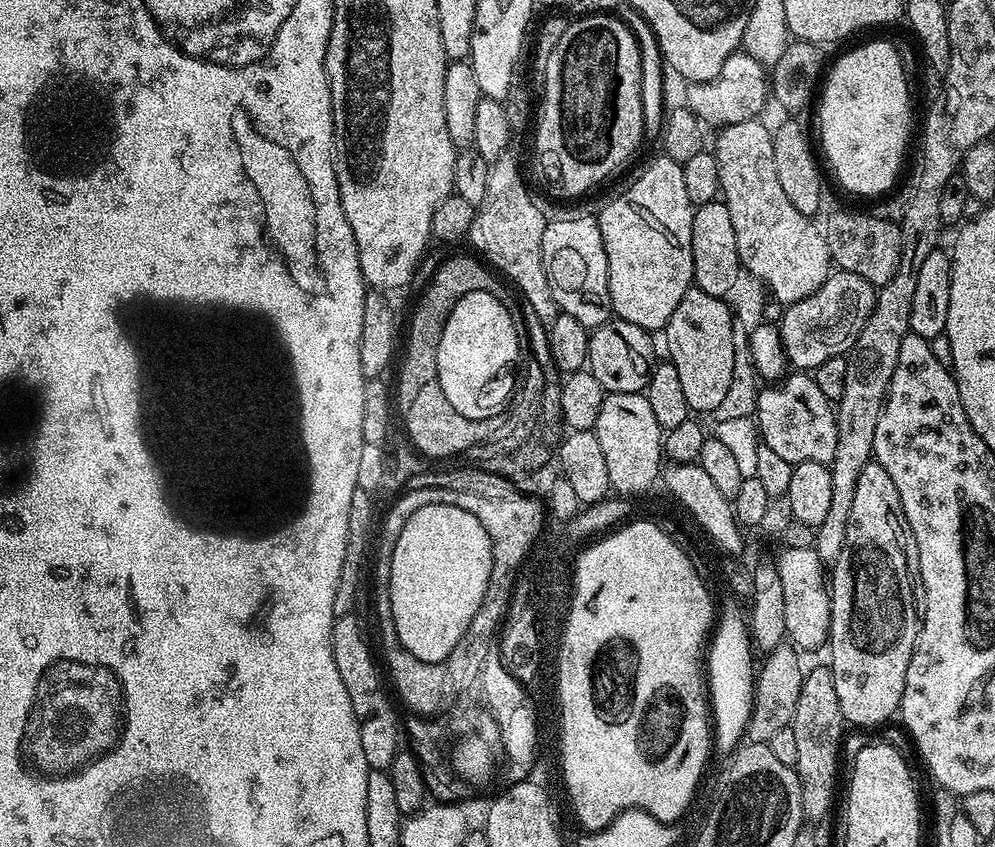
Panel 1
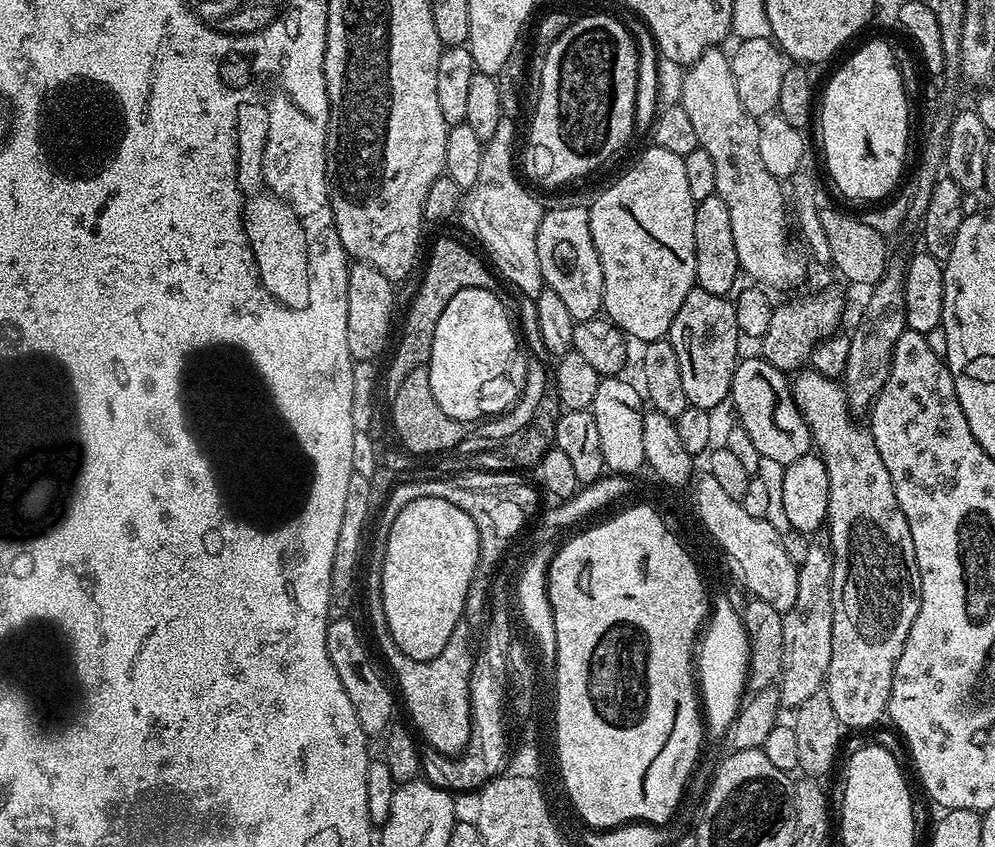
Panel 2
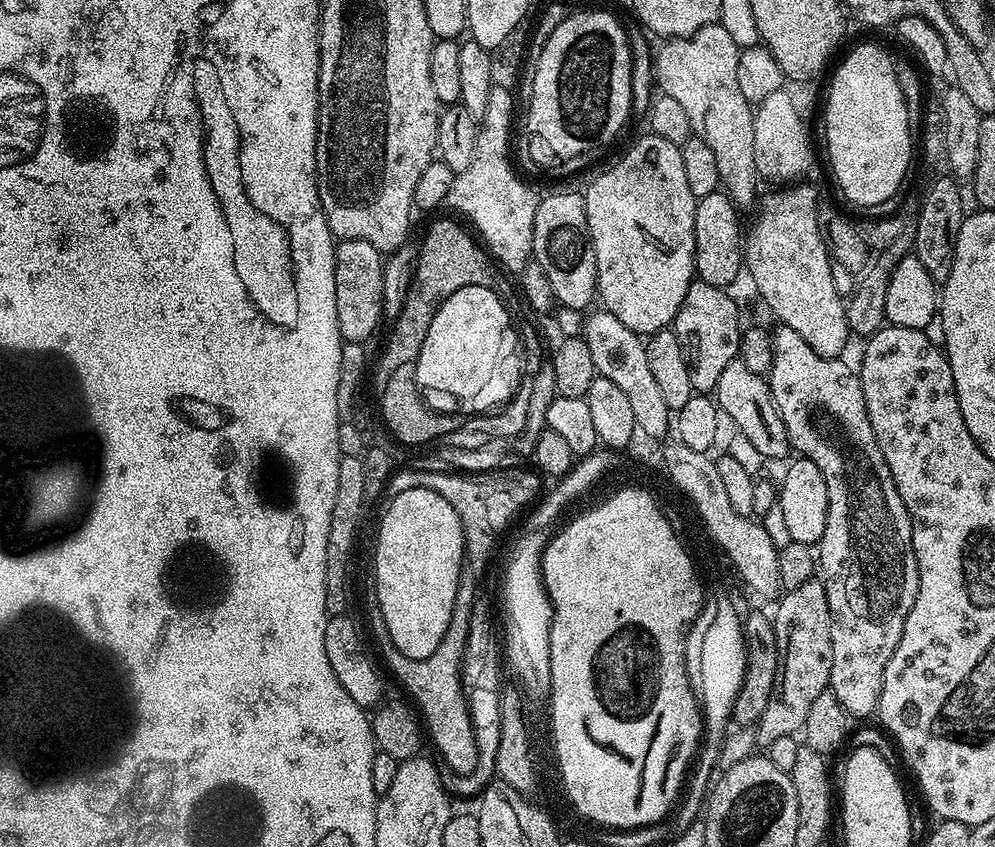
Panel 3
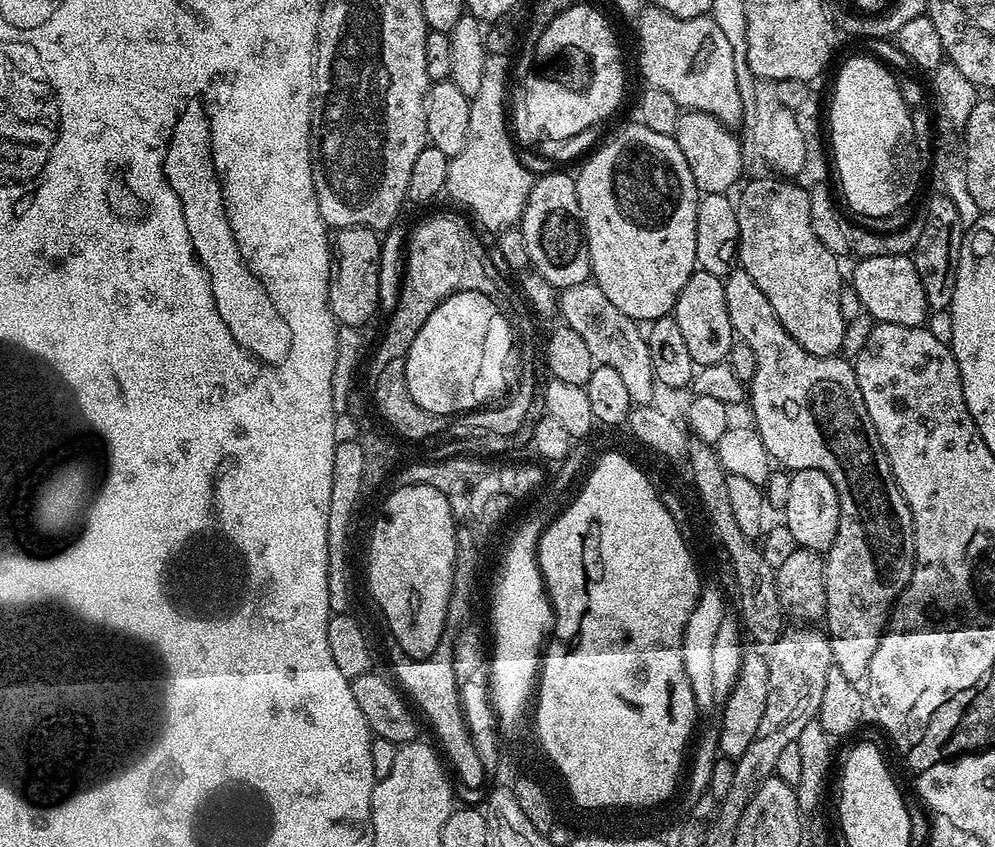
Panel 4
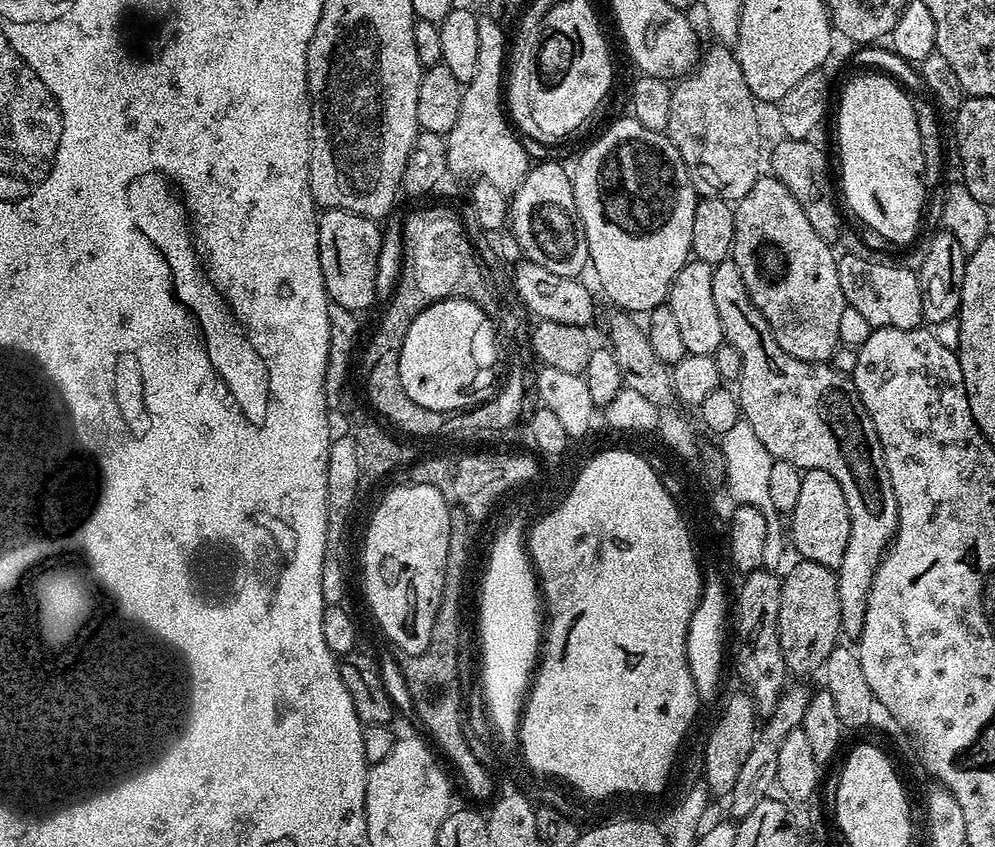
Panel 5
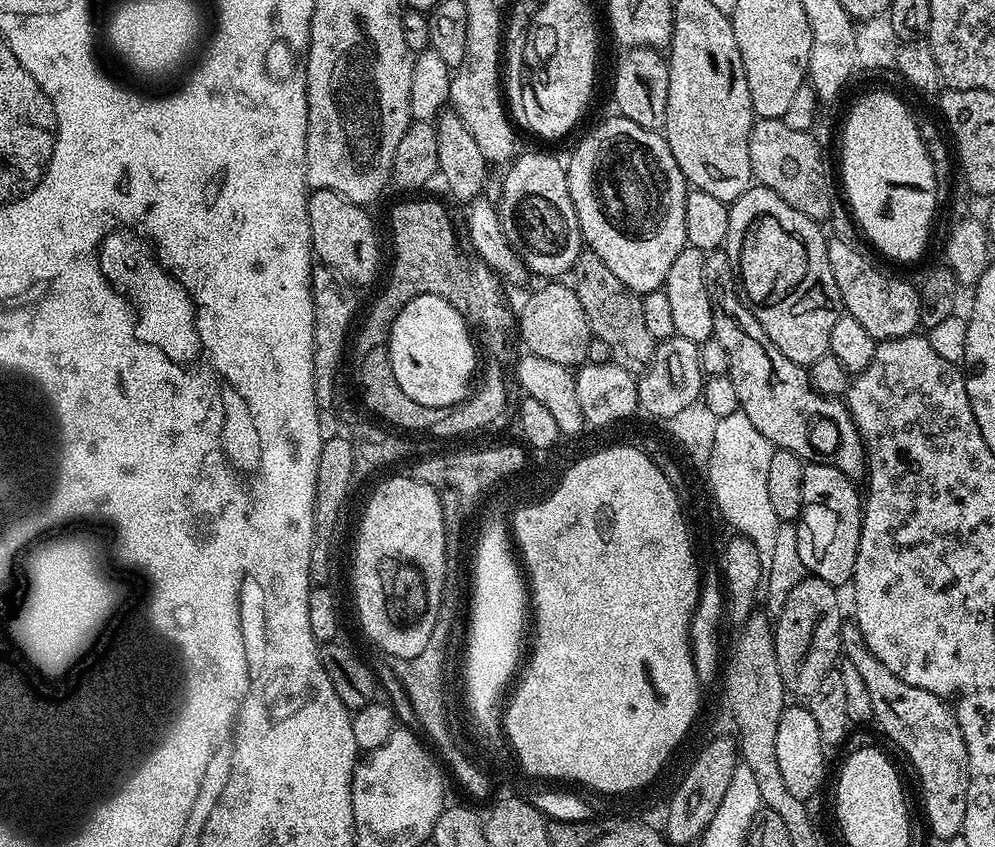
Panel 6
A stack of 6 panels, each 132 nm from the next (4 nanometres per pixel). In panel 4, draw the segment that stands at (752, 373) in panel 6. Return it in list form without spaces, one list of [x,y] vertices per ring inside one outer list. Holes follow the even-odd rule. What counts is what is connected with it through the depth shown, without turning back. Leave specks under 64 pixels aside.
[[[733,268],[723,277],[723,281],[726,310],[730,310],[733,333],[739,340],[746,342],[750,350],[754,350],[756,369],[750,385],[751,423],[762,438],[769,457],[784,470],[822,470],[822,474],[834,482],[834,490],[838,490],[838,534],[834,534],[834,542],[824,556],[824,620],[828,638],[832,642],[834,667],[842,670],[848,680],[863,681],[870,670],[870,658],[874,658],[874,650],[878,650],[878,642],[884,637],[895,602],[910,582],[916,565],[912,515],[906,506],[906,498],[902,498],[902,490],[898,490],[890,462],[882,450],[882,442],[878,442],[874,422],[870,422],[870,414],[866,414],[866,402],[862,402],[862,390],[858,390],[853,361],[840,354],[819,356],[810,354],[810,350],[802,350],[802,346],[790,338],[782,322],[778,322],[774,306],[766,302],[766,294],[758,290],[758,282],[754,282],[754,278],[750,278],[744,268]]]

